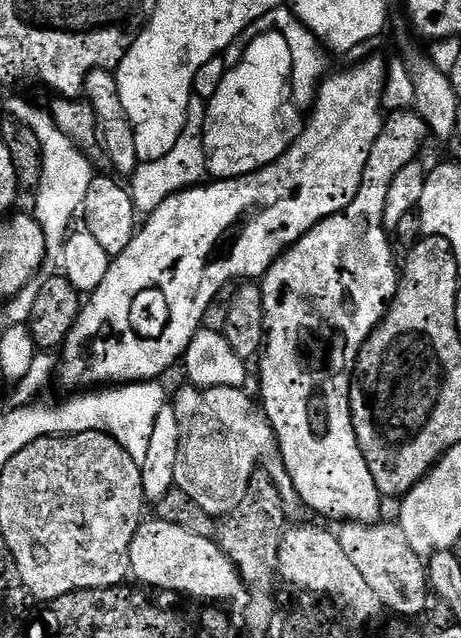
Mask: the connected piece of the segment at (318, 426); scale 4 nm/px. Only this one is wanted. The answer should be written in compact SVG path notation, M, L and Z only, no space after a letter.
M417 111L389 113L382 133L368 154L362 185L354 201L343 212L321 220L311 232L304 234L304 238L278 257L260 280L266 331L257 361L258 380L262 383L260 407L274 427L276 448L280 456L282 452L281 467L292 478L299 501L337 522L377 524L383 519L384 497L358 445L350 413L350 390L358 367L358 354L386 319L400 285L400 268L394 265L394 252L390 249L392 236L384 222L388 190L396 174L419 159L418 151L426 136L428 125Z

